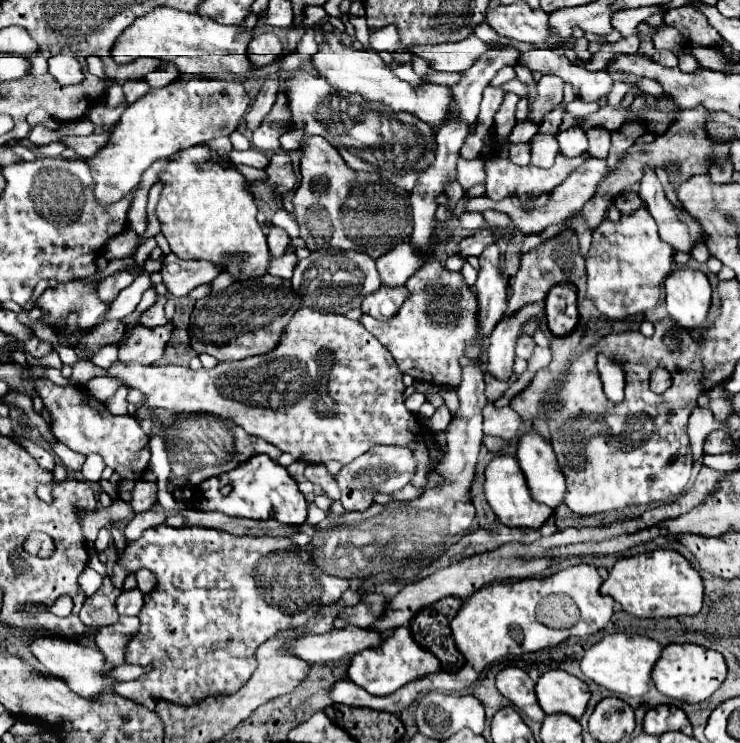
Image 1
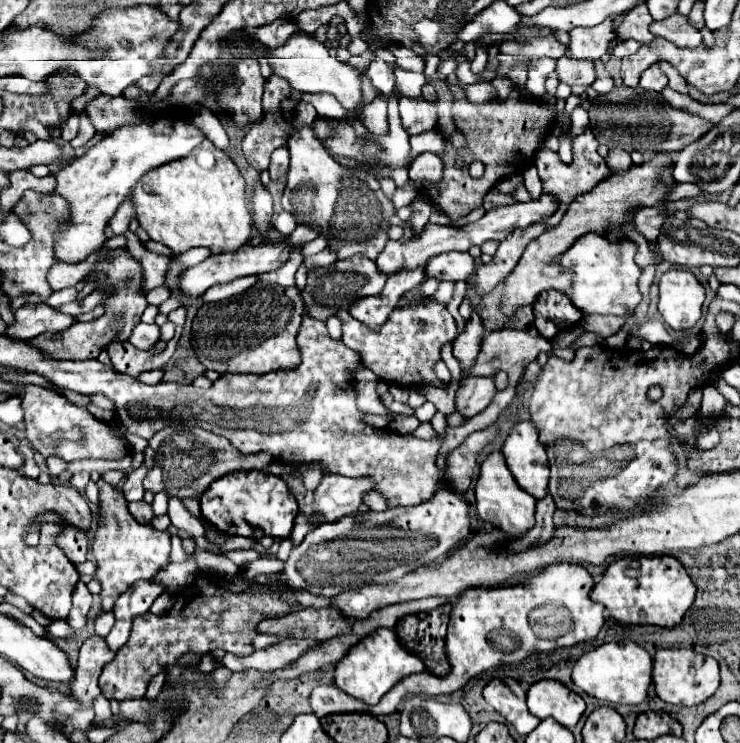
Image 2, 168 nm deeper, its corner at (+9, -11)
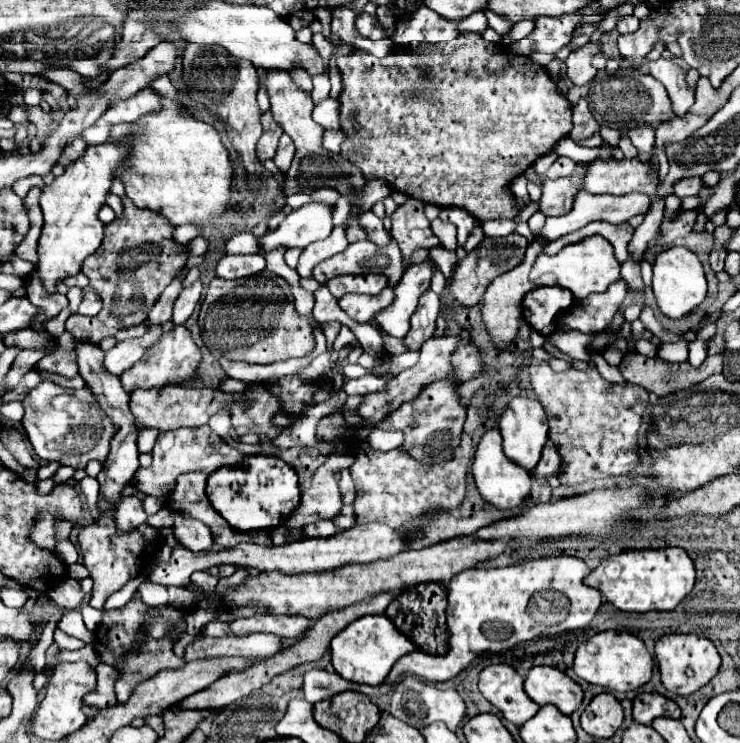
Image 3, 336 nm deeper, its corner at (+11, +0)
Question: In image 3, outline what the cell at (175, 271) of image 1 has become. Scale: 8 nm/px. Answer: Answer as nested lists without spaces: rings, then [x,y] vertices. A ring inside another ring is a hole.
[[[309,202],[299,210],[289,212],[277,228],[269,228],[259,236],[261,254],[267,254],[275,248],[305,248],[311,242],[325,240],[331,230],[331,206],[323,202]]]

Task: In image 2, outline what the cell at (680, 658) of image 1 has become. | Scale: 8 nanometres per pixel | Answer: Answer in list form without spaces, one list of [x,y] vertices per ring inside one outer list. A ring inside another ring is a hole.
[[[659,649],[653,659],[653,683],[657,695],[671,705],[693,707],[709,699],[719,687],[719,665],[713,657],[705,657],[691,649]]]

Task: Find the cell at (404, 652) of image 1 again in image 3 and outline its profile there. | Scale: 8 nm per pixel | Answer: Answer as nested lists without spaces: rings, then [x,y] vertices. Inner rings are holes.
[[[363,616],[353,624],[349,624],[331,640],[331,656],[335,672],[345,680],[369,686],[379,686],[387,678],[391,666],[401,656],[413,650],[415,644],[407,636],[403,636],[387,616]]]

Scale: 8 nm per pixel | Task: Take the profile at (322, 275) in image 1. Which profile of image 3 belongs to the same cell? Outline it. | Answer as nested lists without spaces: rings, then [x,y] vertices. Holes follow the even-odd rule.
[[[391,240],[389,246],[377,248],[373,242],[355,242],[349,244],[347,250],[323,260],[313,268],[313,278],[319,284],[329,282],[331,278],[355,274],[361,272],[385,272],[389,278],[389,284],[397,284],[403,276],[403,264],[401,264],[401,252],[395,240]]]

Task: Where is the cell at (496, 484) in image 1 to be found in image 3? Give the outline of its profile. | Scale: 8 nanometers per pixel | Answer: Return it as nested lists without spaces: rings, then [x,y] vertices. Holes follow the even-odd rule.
[[[497,428],[489,430],[475,452],[475,460],[473,460],[473,476],[475,476],[475,484],[477,490],[481,494],[481,498],[485,502],[489,502],[491,506],[499,508],[499,510],[513,510],[519,508],[531,492],[531,476],[527,470],[523,470],[521,466],[513,464],[505,454],[503,454],[503,446],[501,446],[501,434]]]

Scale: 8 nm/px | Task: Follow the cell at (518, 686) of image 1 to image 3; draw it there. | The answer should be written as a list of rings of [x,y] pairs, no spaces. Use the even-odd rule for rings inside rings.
[[[491,664],[479,674],[481,694],[515,726],[537,714],[539,706],[525,694],[523,678],[509,664]]]

